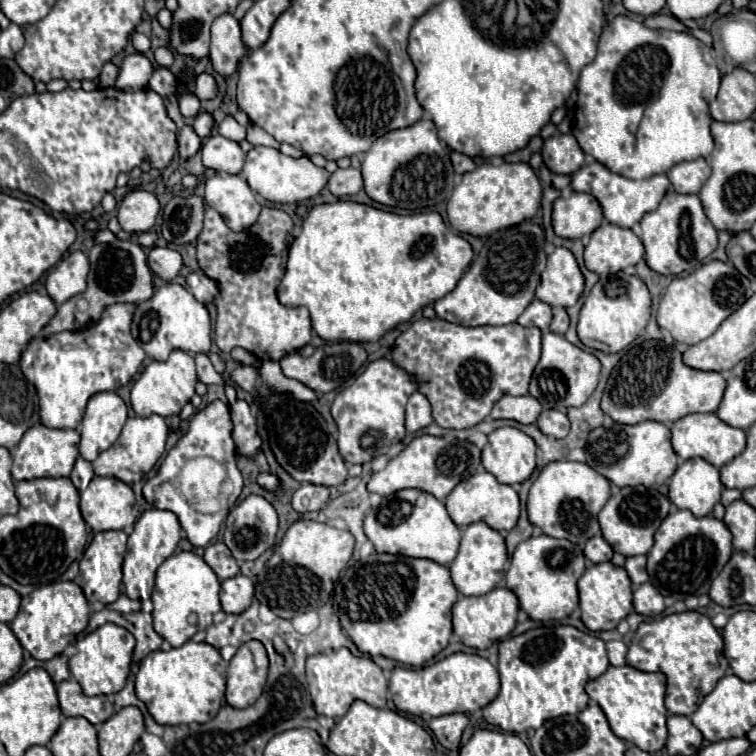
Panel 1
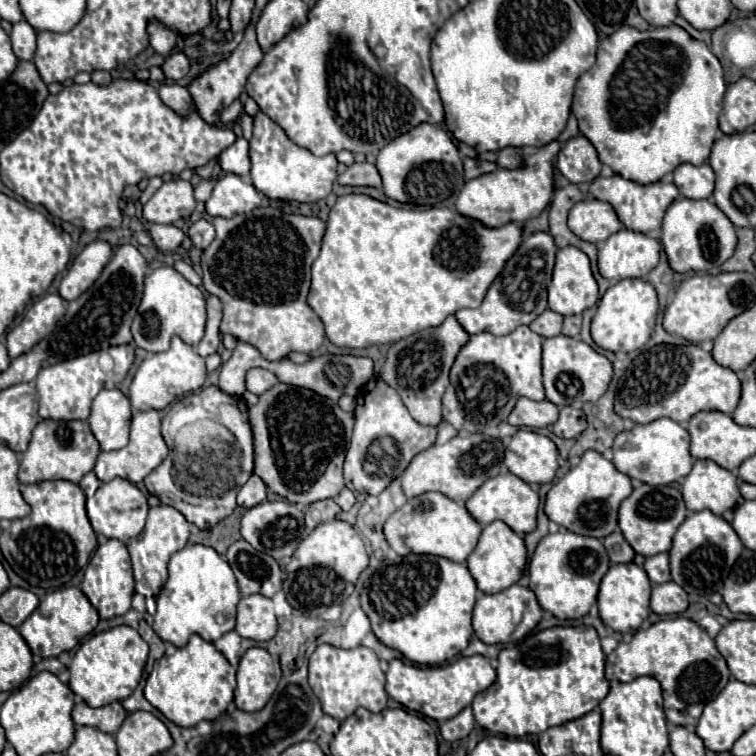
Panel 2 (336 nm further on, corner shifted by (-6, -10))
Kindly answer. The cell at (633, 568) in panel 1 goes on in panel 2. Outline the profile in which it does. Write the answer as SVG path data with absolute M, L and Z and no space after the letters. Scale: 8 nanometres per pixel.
M661 552L661 554L655 554L655 556L649 556L645 560L645 572L649 574L649 580L651 582L669 582L671 576L669 576L669 554L667 552Z

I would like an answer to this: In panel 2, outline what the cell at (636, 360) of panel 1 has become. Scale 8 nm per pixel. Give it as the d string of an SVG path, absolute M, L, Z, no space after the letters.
M657 328L653 330L649 342L633 358L625 374L619 378L615 412L621 418L629 418L637 424L649 424L665 416L675 422L687 422L701 410L733 414L739 398L741 382L733 370L717 364L711 352L703 352L697 344Z

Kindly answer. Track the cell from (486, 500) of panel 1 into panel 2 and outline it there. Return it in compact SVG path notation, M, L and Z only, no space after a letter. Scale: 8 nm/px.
M507 472L507 474L497 474L495 478L489 478L475 494L467 500L467 510L469 514L479 520L481 524L489 524L493 520L503 520L511 530L517 534L529 534L537 528L537 508L539 508L539 494L523 482L519 476Z

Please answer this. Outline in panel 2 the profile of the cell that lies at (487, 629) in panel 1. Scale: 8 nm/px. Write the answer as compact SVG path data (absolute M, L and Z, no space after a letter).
M513 584L503 592L497 594L481 594L477 598L473 610L473 628L479 640L485 644L505 644L505 642L519 642L523 640L541 620L543 608L539 606L533 590Z

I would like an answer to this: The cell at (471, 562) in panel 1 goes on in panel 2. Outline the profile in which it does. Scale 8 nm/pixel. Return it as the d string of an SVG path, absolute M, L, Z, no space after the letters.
M495 520L491 524L487 524L481 532L479 544L477 548L471 552L471 556L467 558L467 566L471 570L471 576L475 578L479 590L493 594L499 590L505 590L507 586L513 586L525 572L527 566L527 550L525 550L525 542L519 534L515 534L505 522Z

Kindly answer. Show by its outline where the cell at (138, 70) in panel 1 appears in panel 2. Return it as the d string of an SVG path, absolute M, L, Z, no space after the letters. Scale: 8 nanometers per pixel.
M173 52L171 56L165 58L165 62L163 62L161 68L163 68L167 80L179 80L179 78L183 78L183 76L189 74L191 60L185 56L185 52Z

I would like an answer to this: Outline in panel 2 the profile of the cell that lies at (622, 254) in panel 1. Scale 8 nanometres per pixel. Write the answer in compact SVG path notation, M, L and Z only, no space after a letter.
M619 230L599 248L599 272L607 280L645 278L659 262L661 244L647 234Z

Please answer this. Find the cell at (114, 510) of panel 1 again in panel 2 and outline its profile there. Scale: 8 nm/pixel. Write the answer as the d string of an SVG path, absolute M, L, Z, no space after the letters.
M115 478L107 484L101 484L99 490L93 494L93 500L97 504L97 510L89 510L89 520L97 534L103 534L107 538L117 538L127 544L131 538L135 538L143 530L147 510L149 510L147 496L133 482L125 478Z

